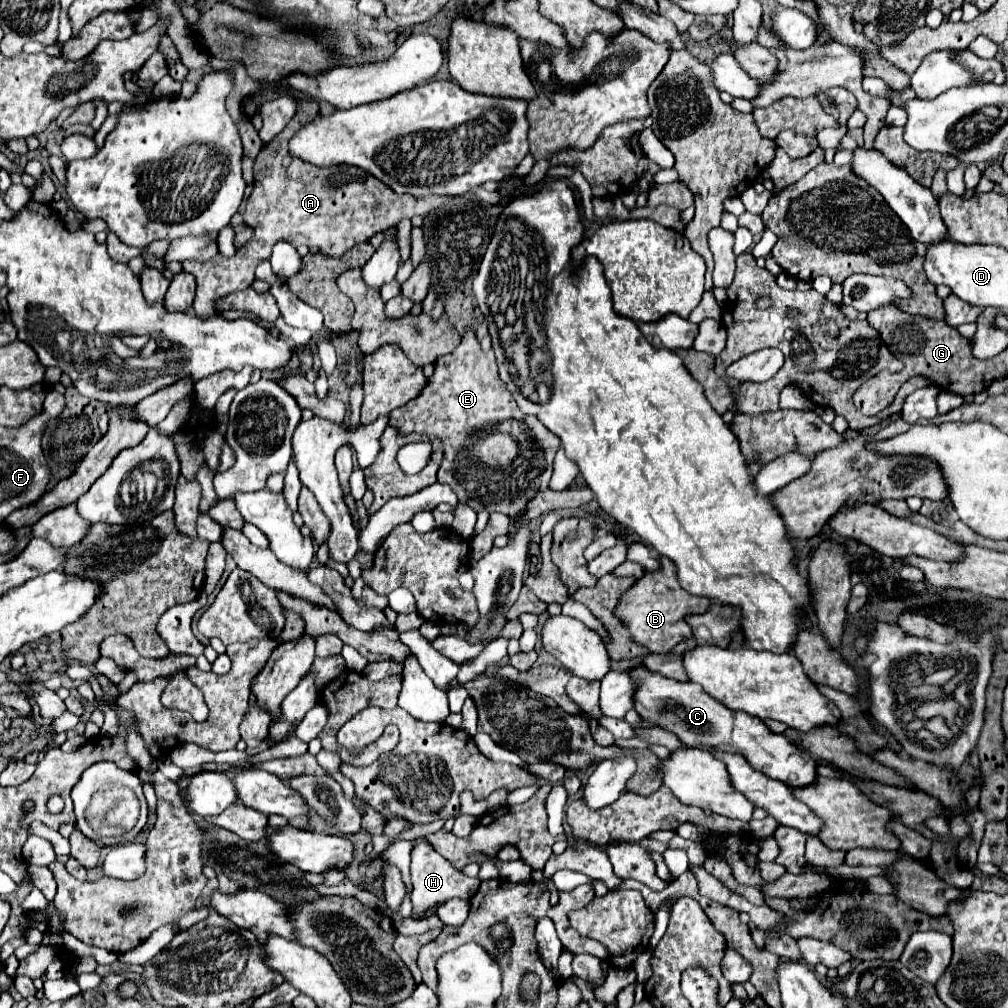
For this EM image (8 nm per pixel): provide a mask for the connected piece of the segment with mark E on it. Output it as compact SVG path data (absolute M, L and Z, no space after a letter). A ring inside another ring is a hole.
M473 329L465 331L461 345L451 355L443 355L435 361L435 373L429 379L427 387L421 391L417 399L393 411L391 425L399 427L403 435L417 433L417 435L439 437L445 445L445 457L443 457L443 465L439 469L437 481L447 483L457 493L459 501L469 503L475 511L483 511L485 507L487 511L501 511L509 517L519 515L539 489L549 487L549 479L553 473L553 457L555 457L555 451L561 447L559 437L553 435L545 425L537 425L537 423L533 425L531 421L531 427L529 427L527 415L517 407L511 391L507 391L505 381L499 377L499 367L497 367L493 349L483 351ZM521 427L525 431L531 429L531 433L535 433L533 441L537 447L541 447L541 457L539 457L539 451L525 451L521 447L519 433L517 433Z

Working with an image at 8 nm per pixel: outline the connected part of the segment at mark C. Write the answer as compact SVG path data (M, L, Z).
M637 667L631 675L637 681L635 711L647 723L675 733L687 747L699 747L707 751L737 751L747 757L751 767L771 779L783 781L789 787L799 789L815 783L817 761L811 755L801 753L799 747L789 743L785 735L771 733L761 719L727 709L695 683L679 683L645 667Z

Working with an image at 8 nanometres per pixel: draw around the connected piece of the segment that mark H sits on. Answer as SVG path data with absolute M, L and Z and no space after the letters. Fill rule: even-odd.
M419 841L413 851L411 851L411 881L413 881L413 909L415 911L425 911L433 905L445 903L453 897L461 897L461 899L469 899L471 895L475 895L475 891L479 889L479 879L471 879L465 873L461 873L459 869L455 869L443 855L439 855L427 841Z

